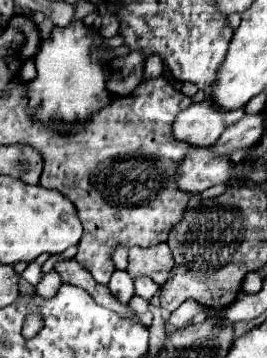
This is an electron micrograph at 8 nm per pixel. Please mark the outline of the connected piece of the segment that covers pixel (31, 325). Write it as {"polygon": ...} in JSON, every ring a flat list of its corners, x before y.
{"polygon":[[31,312,25,318,25,326,23,326,23,336,33,338,35,332,39,332,43,328,43,316,39,312]]}

